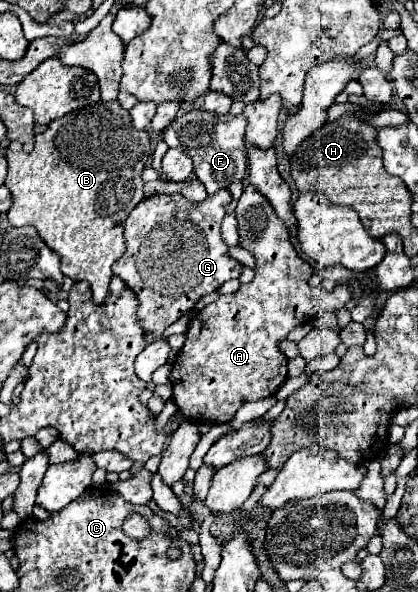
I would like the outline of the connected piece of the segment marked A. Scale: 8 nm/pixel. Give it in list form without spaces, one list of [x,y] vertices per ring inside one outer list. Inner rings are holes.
[[[253,187],[243,191],[235,217],[239,247],[255,257],[255,279],[241,285],[233,295],[221,295],[191,319],[183,333],[185,345],[171,371],[173,401],[179,413],[197,425],[229,423],[245,403],[275,395],[287,379],[287,357],[281,353],[279,343],[287,339],[293,327],[315,321],[323,311],[345,307],[353,295],[345,285],[337,285],[333,291],[309,285],[311,265],[297,255],[285,225],[281,225],[269,201]]]

